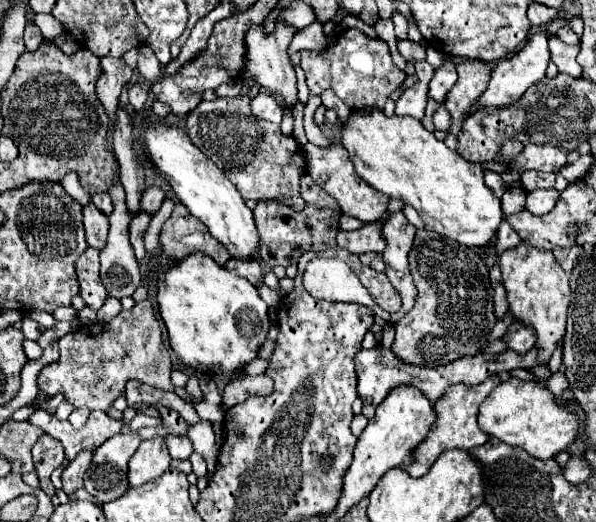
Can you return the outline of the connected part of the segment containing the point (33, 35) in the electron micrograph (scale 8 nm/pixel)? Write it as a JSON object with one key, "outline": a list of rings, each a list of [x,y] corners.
{"outline":[[[26,25],[26,33],[24,33],[24,43],[26,43],[26,49],[28,51],[36,51],[36,47],[40,47],[42,43],[42,35],[38,31],[36,25]]]}

